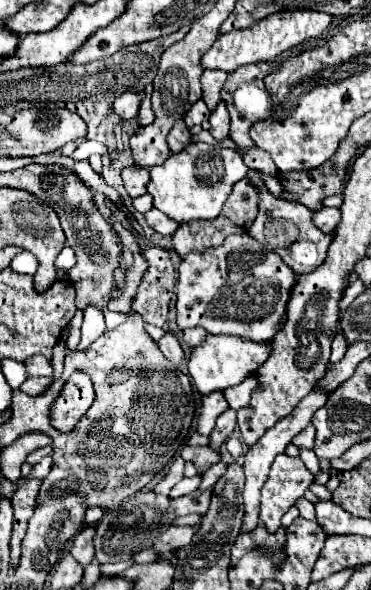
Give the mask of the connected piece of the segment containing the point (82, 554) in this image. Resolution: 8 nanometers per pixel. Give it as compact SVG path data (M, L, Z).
M86 526L74 536L70 552L78 562L82 562L82 566L90 564L94 558L94 526Z

